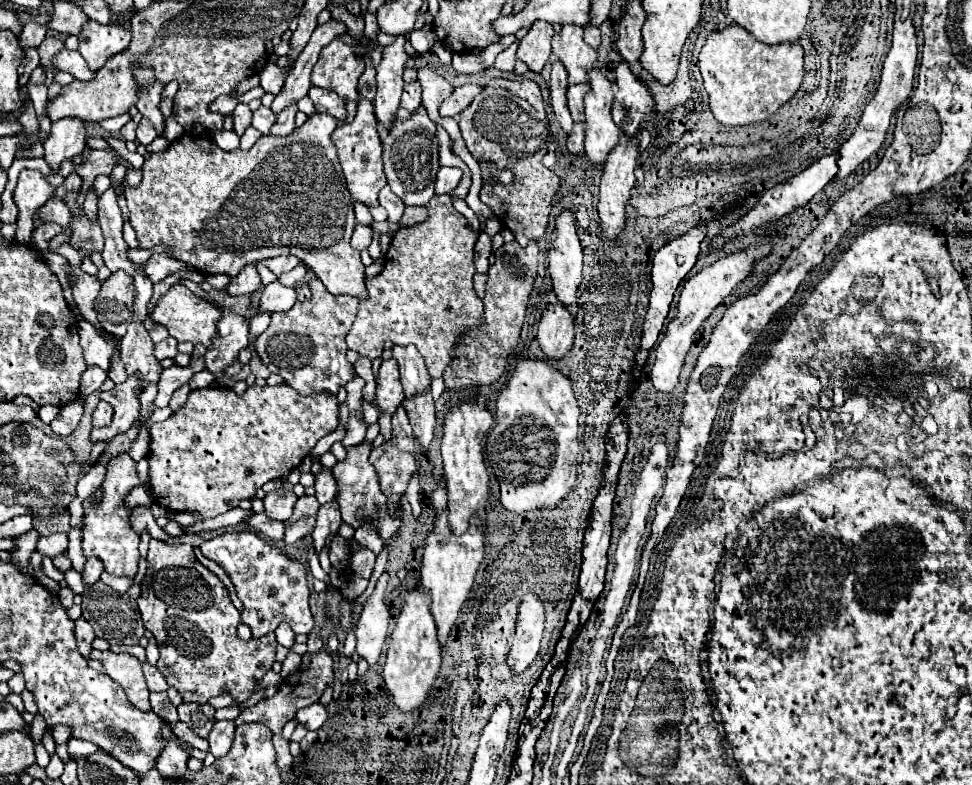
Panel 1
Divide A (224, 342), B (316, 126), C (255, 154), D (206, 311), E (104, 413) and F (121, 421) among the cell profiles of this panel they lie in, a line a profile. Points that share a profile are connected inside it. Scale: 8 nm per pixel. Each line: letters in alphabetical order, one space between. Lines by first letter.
A
B C
D
E
F

